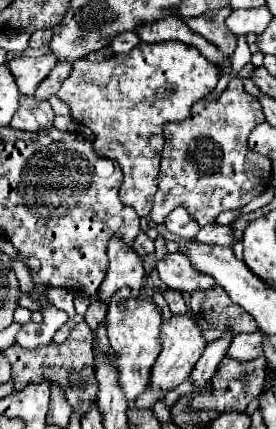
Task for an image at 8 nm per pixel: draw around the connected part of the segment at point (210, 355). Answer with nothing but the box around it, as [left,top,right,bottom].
[163,330,235,406]

